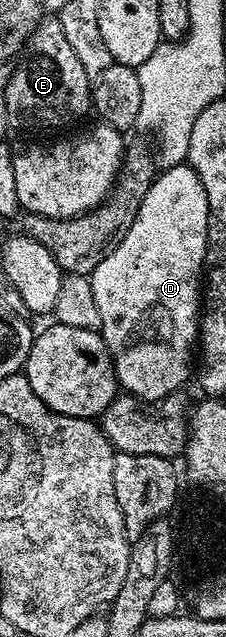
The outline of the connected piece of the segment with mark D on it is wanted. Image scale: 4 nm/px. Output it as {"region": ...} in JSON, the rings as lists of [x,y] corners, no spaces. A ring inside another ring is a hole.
{"region":[[[189,164],[174,165],[171,169],[162,169],[155,176],[154,181],[148,187],[148,195],[144,195],[144,203],[140,203],[140,211],[136,211],[136,220],[132,227],[128,227],[128,235],[124,235],[120,247],[112,251],[89,274],[92,283],[92,295],[96,295],[96,308],[100,311],[101,335],[110,352],[110,358],[114,360],[114,374],[118,377],[118,384],[129,396],[137,397],[140,401],[151,403],[164,399],[168,395],[179,392],[186,380],[191,380],[190,360],[195,360],[196,346],[200,341],[200,310],[204,300],[204,266],[206,263],[206,244],[208,243],[208,195],[204,195],[204,183],[200,183],[200,175],[191,169]]]}

